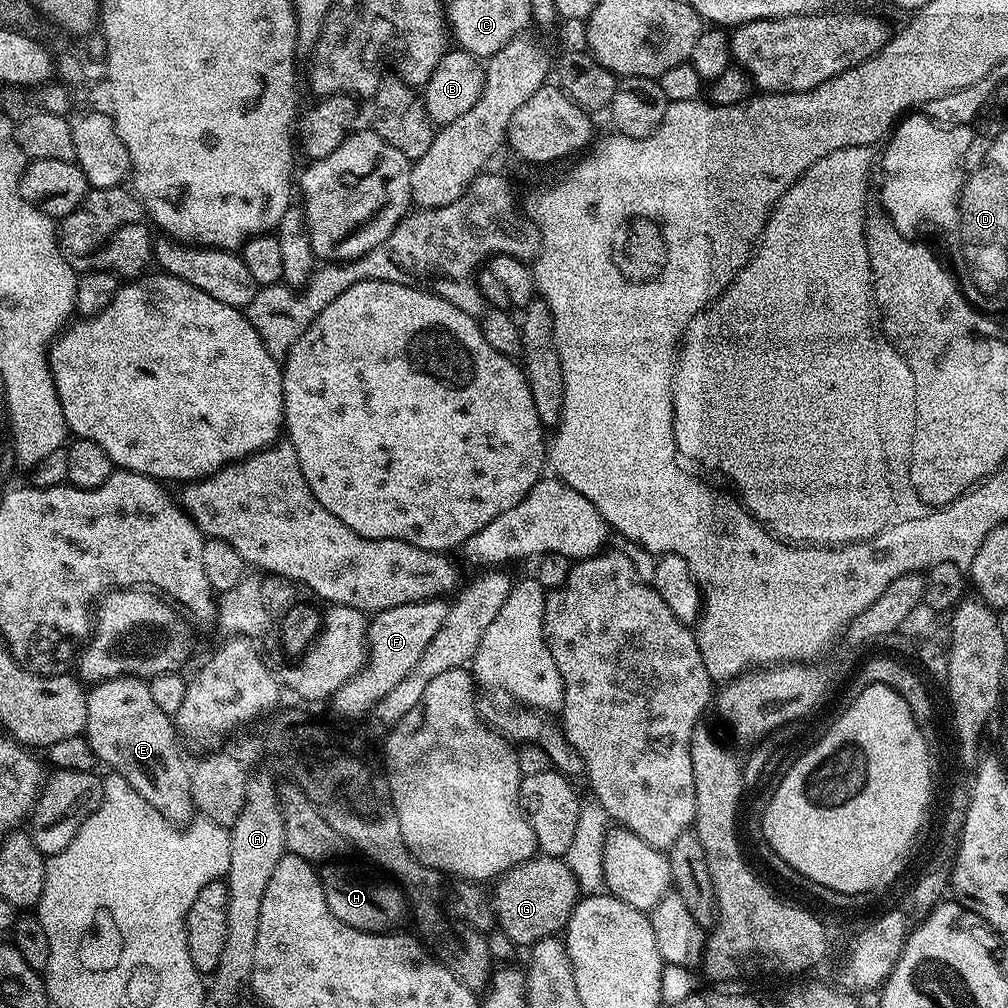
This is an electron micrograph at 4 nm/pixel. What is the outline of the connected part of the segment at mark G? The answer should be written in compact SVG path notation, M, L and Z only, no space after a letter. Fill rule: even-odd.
M537 854L505 872L494 887L490 899L496 912L496 928L517 946L531 946L542 938L563 933L578 899L568 863L559 856Z

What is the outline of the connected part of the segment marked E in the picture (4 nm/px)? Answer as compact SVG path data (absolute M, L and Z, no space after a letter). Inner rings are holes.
M116 676L113 680L102 680L91 685L88 692L88 709L86 710L86 726L84 727L86 739L94 750L97 761L101 765L109 764L109 769L115 770L154 810L158 810L177 826L192 823L194 809L192 795L190 794L189 761L184 761L180 753L182 741L176 731L173 717L162 714L161 708L154 703L154 694L150 694L148 680L138 676Z

